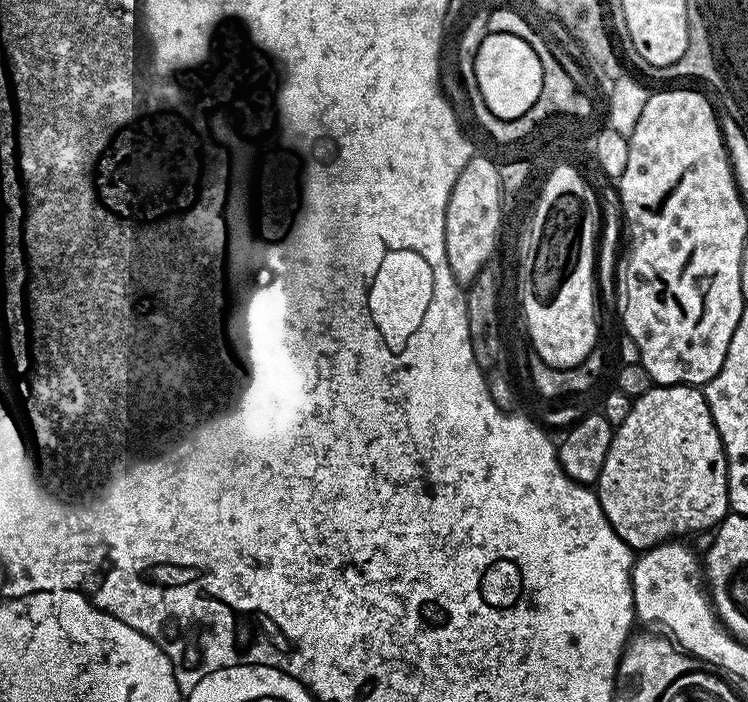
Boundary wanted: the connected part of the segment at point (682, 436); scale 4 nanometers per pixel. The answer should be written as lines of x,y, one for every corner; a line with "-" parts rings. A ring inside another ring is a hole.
661,384
653,386
646,394
635,397
631,404
632,409
625,414
624,421
615,425
610,450
606,454
606,462
602,462
600,477
597,478
594,485
596,497
600,499
600,505
614,530
614,534
618,534
618,538
622,538
622,542
626,542
628,548
642,553
656,547
657,544
671,541
675,537
672,536
675,532
704,532
709,525
718,526
730,512
727,454
724,452
723,440
719,436
719,430
716,429
714,418
710,414
710,406
706,402
703,391
690,384

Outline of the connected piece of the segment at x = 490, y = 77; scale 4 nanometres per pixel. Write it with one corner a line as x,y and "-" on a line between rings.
487,34
480,44
488,60
475,60
476,85
481,88
486,106
503,122
513,122
529,105
535,105
543,92
543,68
535,43
513,36

